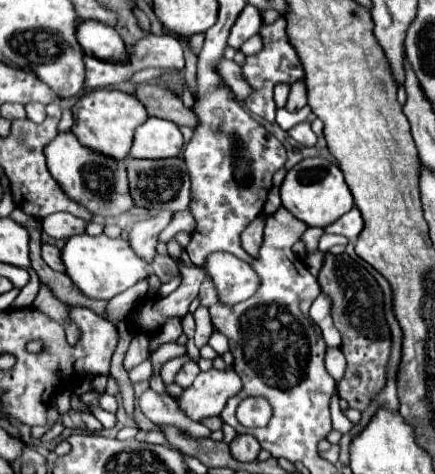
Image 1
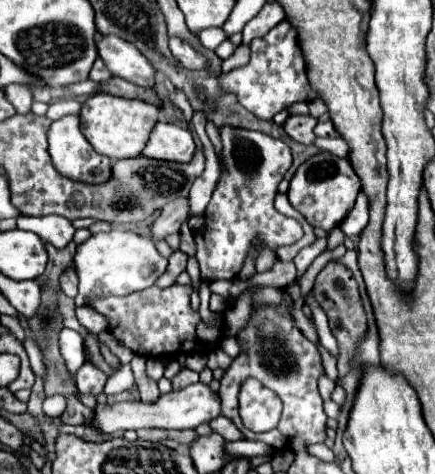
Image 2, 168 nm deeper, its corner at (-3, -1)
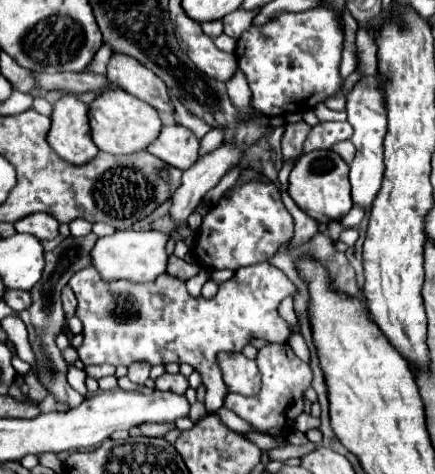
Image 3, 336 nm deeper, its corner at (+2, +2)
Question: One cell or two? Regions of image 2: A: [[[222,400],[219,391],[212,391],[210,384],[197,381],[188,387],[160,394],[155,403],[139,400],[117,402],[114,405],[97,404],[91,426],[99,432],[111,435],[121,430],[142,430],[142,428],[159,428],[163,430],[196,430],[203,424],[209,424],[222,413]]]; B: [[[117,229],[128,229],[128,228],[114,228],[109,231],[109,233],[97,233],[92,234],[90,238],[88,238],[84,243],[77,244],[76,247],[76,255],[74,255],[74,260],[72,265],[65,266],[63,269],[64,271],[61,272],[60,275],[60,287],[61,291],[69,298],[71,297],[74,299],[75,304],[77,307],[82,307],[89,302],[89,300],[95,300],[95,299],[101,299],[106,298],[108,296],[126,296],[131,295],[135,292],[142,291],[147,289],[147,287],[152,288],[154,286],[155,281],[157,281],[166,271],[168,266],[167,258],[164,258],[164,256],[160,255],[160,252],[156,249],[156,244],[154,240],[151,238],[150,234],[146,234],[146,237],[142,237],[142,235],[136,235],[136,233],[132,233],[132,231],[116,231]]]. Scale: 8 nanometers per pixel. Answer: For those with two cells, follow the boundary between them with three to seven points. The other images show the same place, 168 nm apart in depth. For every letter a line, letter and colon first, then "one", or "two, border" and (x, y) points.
A: one
B: two, border (72, 265), (71, 267), (78, 280), (77, 292), (74, 298)

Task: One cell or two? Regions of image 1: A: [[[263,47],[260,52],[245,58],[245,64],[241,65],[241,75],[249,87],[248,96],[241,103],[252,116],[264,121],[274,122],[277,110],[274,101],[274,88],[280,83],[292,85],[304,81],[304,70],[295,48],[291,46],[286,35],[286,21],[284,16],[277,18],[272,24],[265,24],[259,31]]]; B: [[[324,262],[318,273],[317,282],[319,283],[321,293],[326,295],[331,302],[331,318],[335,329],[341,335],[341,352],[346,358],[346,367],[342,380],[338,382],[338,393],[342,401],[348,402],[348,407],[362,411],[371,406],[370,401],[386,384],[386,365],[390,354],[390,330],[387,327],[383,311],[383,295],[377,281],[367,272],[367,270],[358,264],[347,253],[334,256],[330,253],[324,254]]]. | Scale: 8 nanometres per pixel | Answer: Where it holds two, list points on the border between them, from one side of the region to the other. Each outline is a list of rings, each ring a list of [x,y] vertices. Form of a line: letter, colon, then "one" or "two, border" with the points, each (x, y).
A: one
B: one

